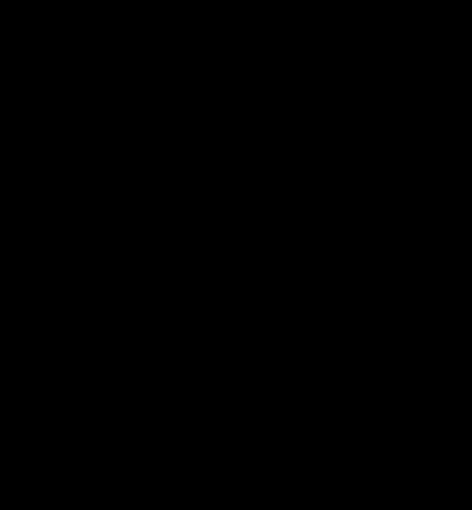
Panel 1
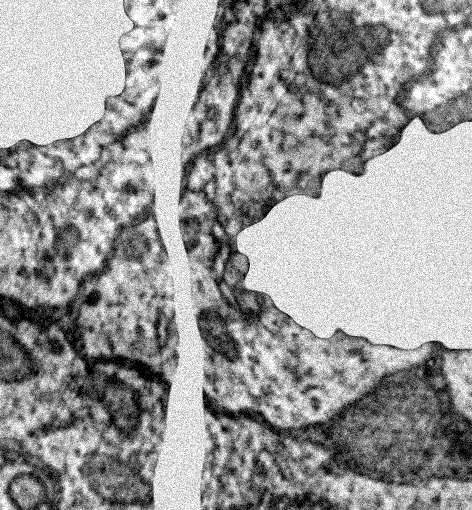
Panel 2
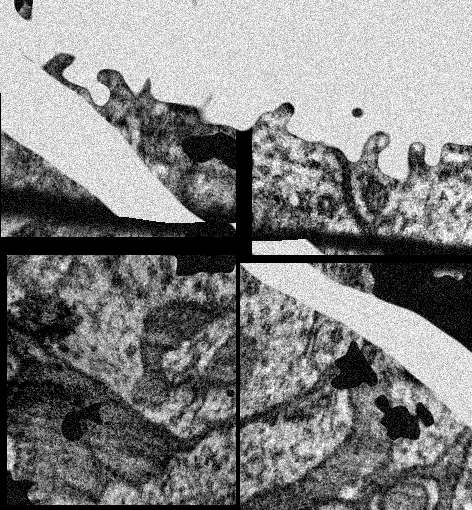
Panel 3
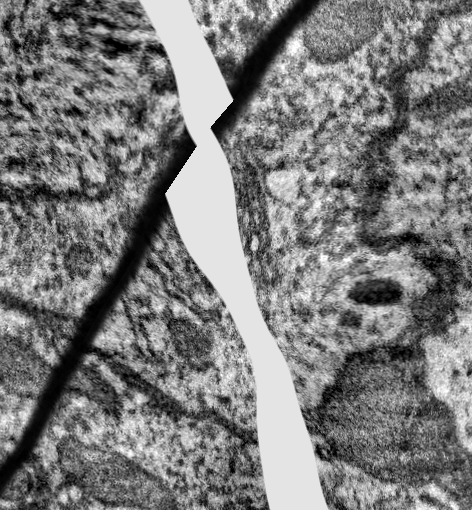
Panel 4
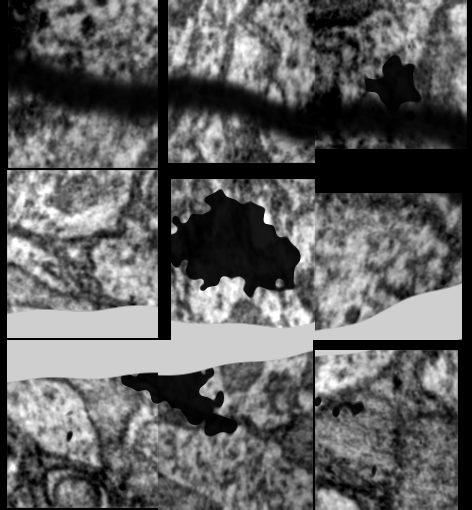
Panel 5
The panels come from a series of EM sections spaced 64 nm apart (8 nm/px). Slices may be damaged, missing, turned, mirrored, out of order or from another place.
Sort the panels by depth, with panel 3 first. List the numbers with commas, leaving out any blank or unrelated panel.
3, 5, 4, 2

